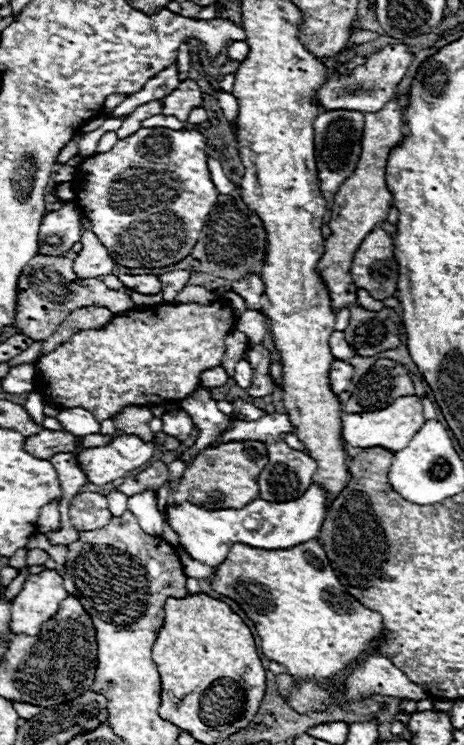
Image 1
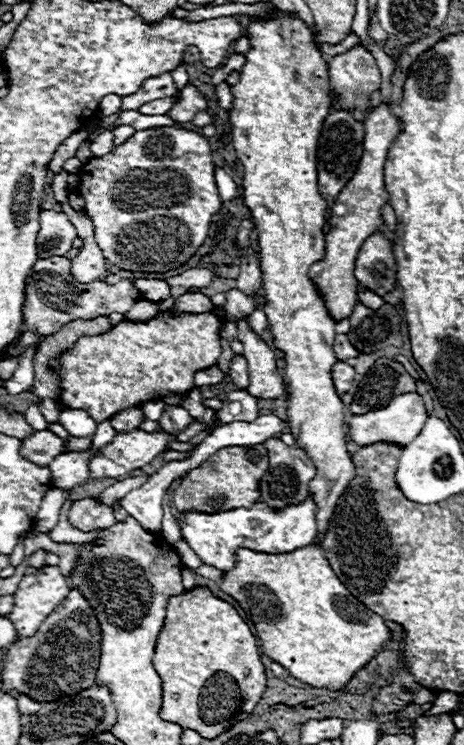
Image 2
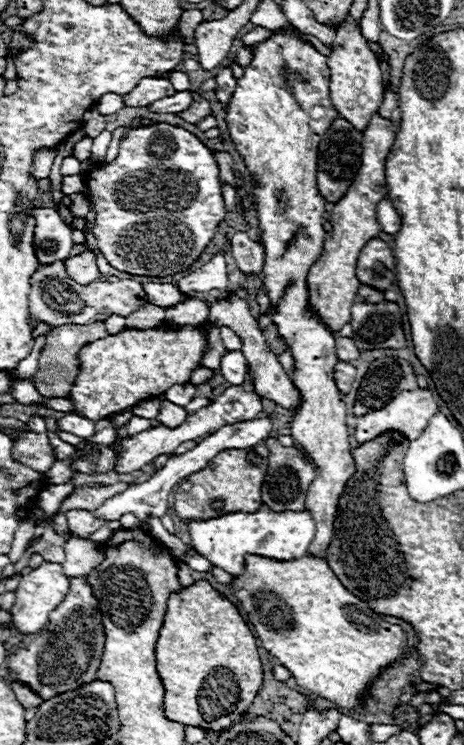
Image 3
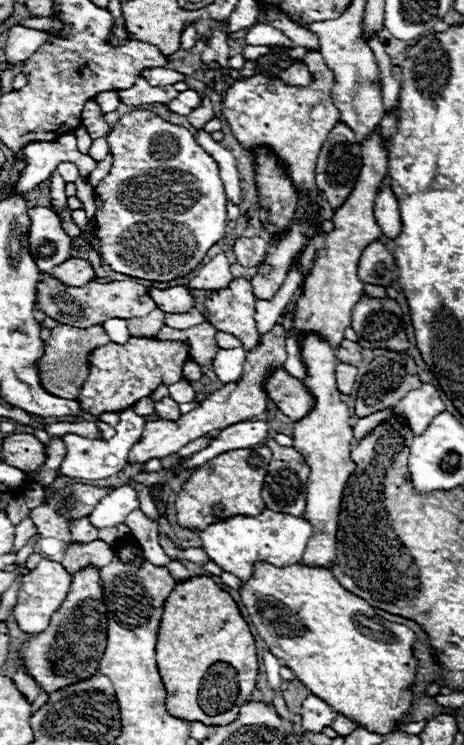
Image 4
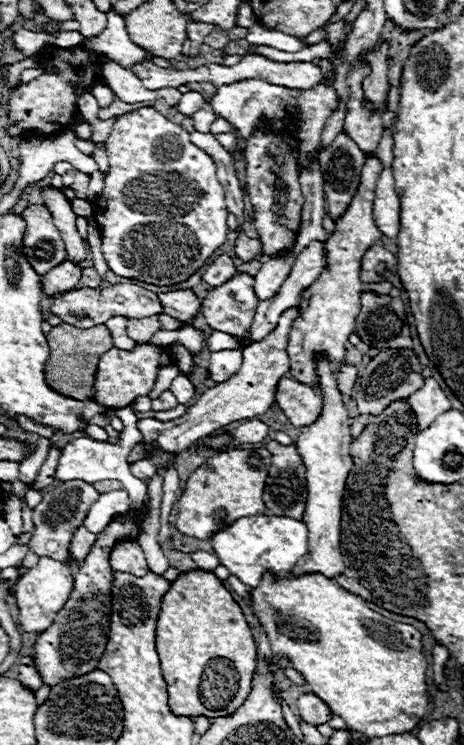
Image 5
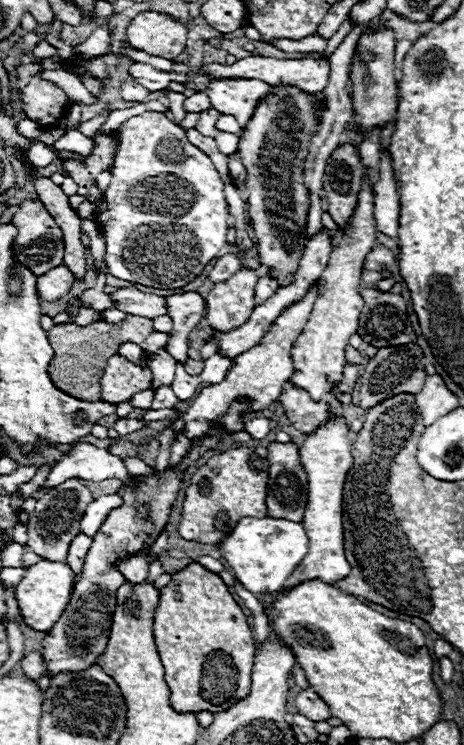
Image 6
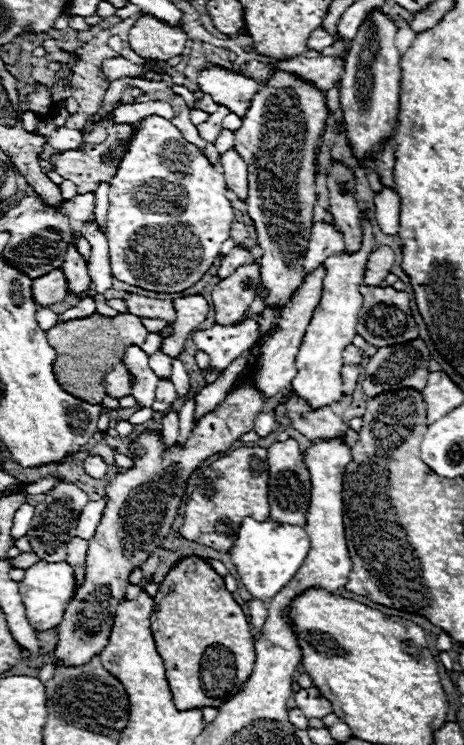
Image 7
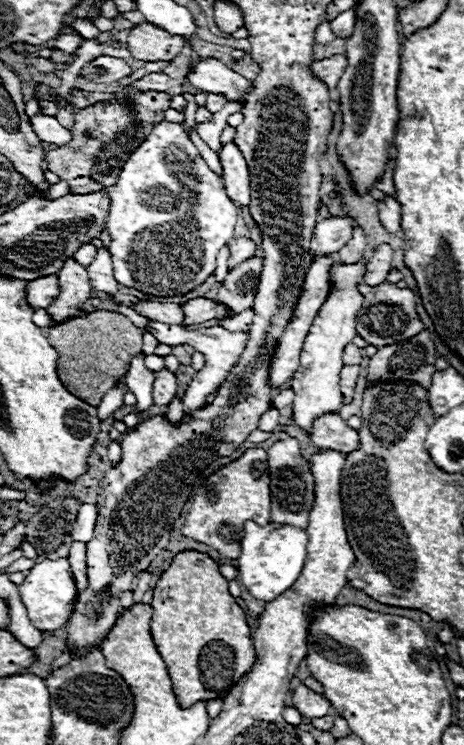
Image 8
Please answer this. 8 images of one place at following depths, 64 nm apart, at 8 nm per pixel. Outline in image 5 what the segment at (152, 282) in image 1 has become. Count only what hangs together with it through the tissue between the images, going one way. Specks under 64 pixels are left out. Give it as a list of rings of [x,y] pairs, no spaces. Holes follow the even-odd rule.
[[[192,290],[166,292],[166,294],[158,294],[158,298],[160,298],[160,304],[164,306],[164,314],[180,322],[188,322],[196,318],[200,310],[200,298]]]

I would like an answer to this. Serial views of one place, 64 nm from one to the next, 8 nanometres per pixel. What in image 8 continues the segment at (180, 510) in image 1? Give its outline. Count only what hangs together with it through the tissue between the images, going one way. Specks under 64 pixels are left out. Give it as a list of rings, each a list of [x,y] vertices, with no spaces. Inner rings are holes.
[[[246,522],[242,536],[242,554],[236,560],[242,586],[258,600],[274,600],[276,596],[286,592],[300,576],[306,560],[306,544],[308,536],[302,528],[282,526],[274,522],[270,522],[268,526],[256,526],[254,522]]]

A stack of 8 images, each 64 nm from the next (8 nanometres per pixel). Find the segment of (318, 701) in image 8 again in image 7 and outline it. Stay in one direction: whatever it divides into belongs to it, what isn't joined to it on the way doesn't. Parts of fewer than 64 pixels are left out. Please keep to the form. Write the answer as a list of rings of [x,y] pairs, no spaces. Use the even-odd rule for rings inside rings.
[[[300,688],[294,700],[306,718],[324,718],[332,712],[330,702],[324,696],[320,696],[318,688]]]

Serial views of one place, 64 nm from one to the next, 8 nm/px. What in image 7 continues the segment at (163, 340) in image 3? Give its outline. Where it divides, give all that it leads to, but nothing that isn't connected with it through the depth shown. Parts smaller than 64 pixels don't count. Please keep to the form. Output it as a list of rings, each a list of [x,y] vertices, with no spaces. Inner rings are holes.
[[[124,364],[116,366],[106,376],[106,386],[108,386],[108,394],[114,398],[122,398],[122,396],[130,394],[130,380],[128,380],[128,370]]]

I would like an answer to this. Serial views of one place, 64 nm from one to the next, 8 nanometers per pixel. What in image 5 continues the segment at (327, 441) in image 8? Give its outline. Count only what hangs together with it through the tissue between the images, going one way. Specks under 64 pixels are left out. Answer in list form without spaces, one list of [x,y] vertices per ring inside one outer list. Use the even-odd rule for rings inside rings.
[[[284,376],[278,382],[276,402],[296,428],[314,424],[322,414],[322,398],[316,396],[310,386],[304,386],[290,376]]]

